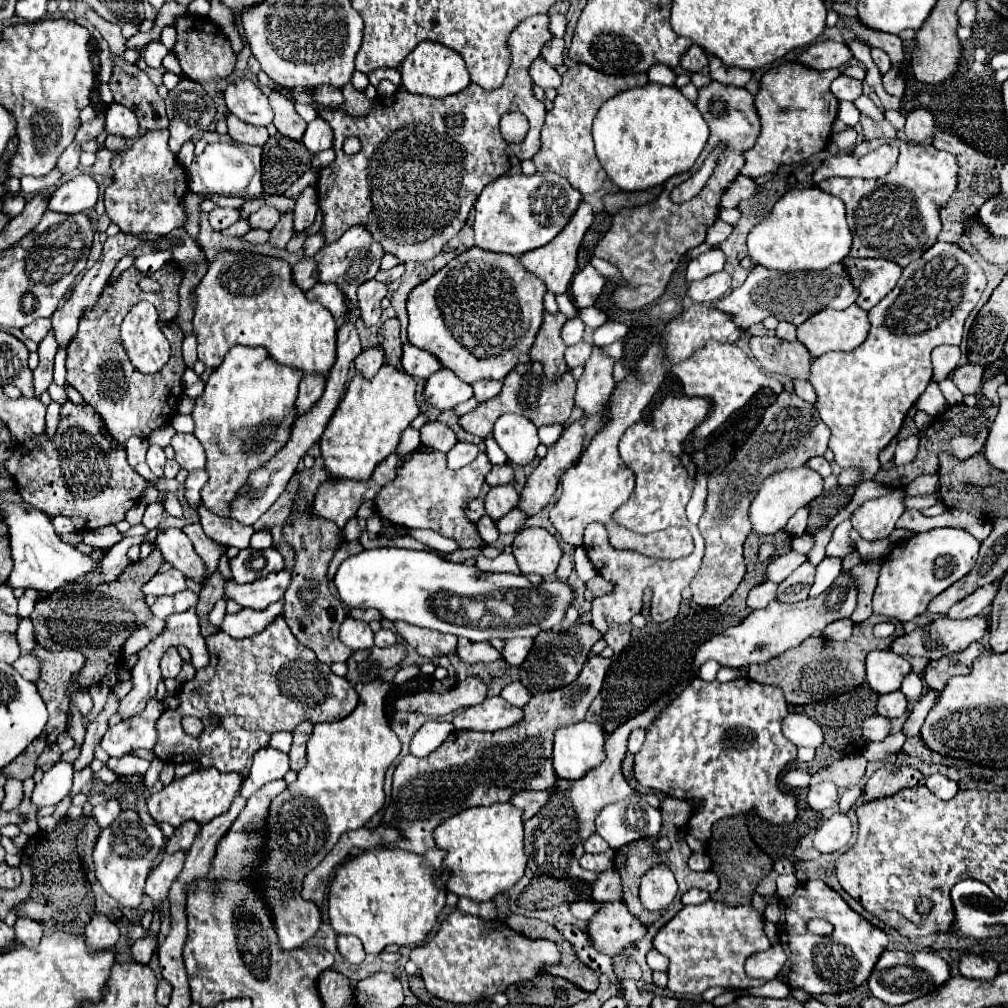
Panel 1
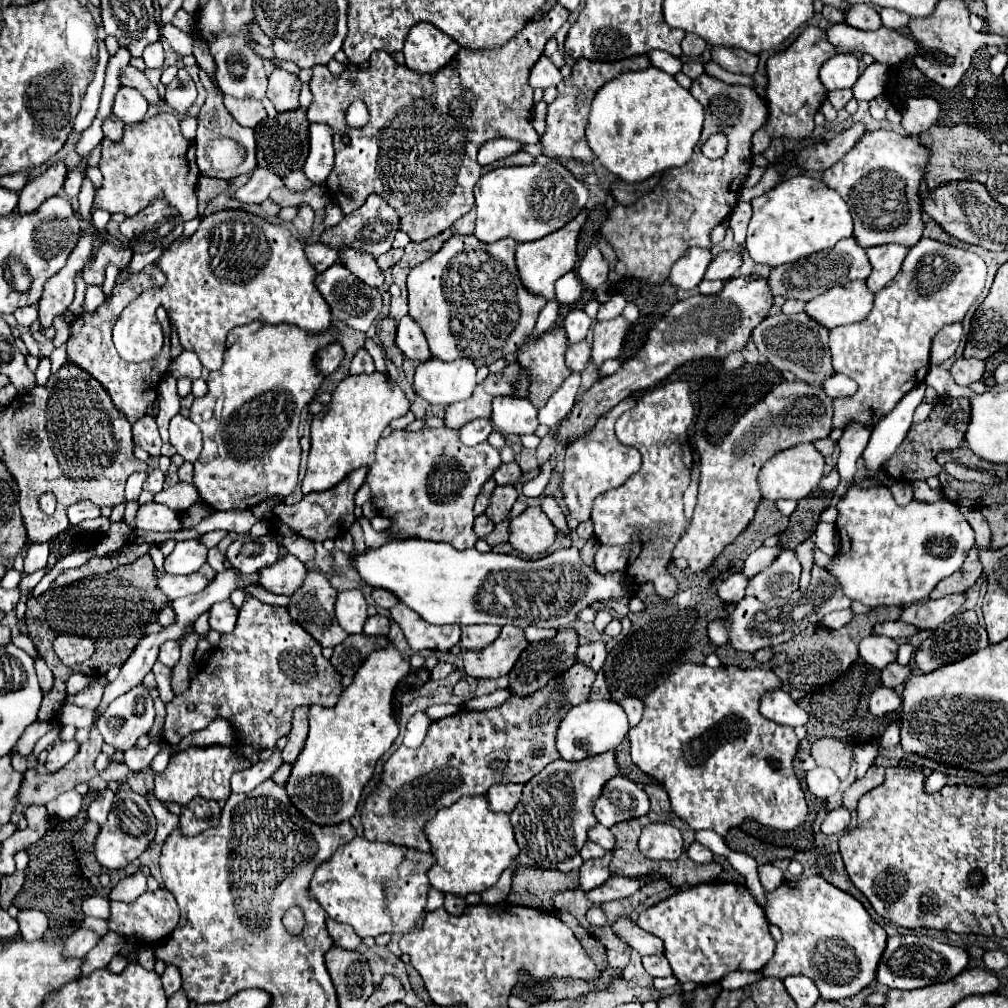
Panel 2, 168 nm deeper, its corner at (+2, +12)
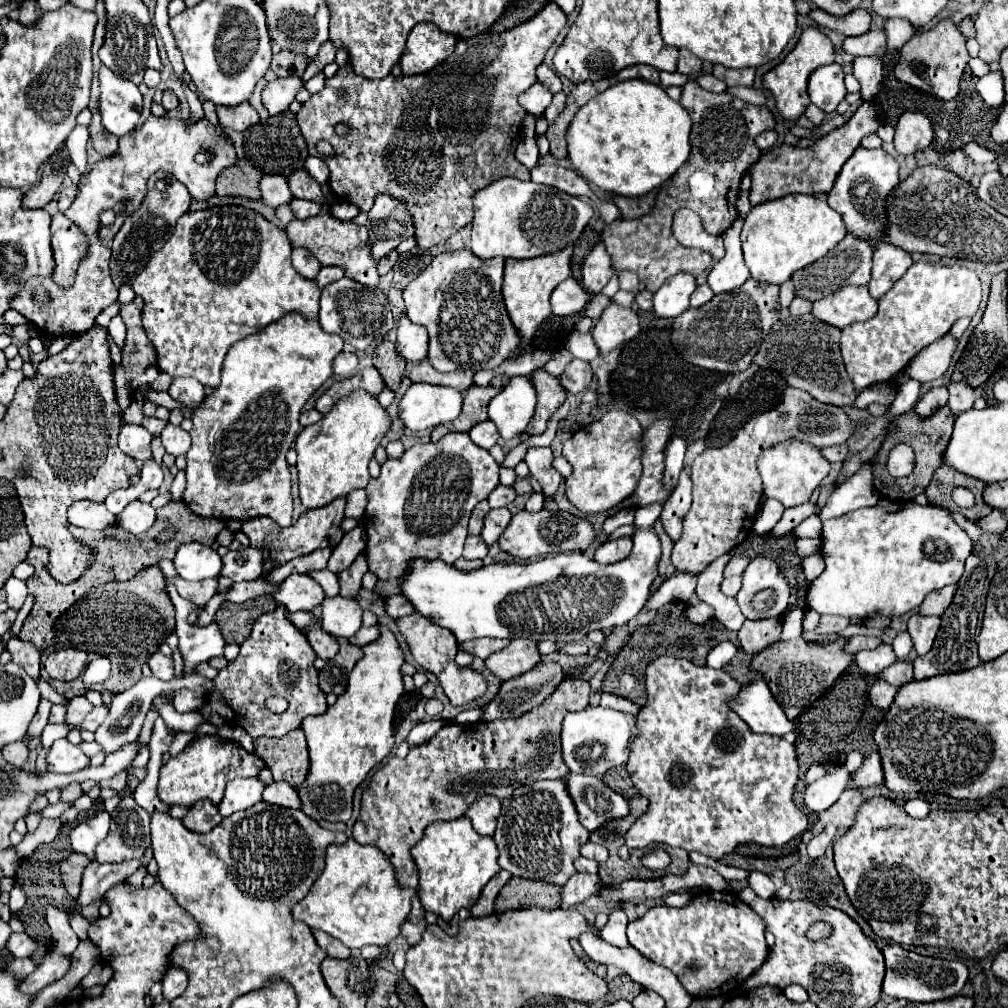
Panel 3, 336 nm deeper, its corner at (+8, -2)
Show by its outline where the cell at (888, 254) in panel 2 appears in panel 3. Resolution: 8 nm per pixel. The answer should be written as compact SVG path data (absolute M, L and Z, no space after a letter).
M879 242L873 254L873 278L869 282L869 292L875 298L881 298L913 264L909 252L889 244Z

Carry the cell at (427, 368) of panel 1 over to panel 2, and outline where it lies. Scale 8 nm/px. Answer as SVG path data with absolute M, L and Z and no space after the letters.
M411 316L401 318L401 322L397 326L397 346L411 360L425 362L431 358L429 344L427 344L421 328L411 320Z

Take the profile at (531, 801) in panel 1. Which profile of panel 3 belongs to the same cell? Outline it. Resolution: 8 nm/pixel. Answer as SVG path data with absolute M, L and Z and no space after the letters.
M479 796L471 806L469 810L465 812L471 822L473 822L473 828L481 834L481 836L493 836L495 832L495 826L497 826L497 816L501 812L501 802L495 798L495 796Z

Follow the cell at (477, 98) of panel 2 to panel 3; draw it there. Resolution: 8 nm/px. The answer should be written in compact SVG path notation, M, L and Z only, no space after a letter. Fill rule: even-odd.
M549 2L541 12L537 12L535 18L511 30L483 32L481 36L459 40L449 60L443 60L437 64L437 68L417 76L395 78L389 74L381 80L367 80L357 76L349 64L339 68L333 78L325 80L325 88L319 94L313 94L297 112L297 122L307 142L309 154L319 156L319 140L331 142L335 150L333 156L323 156L331 170L331 190L343 202L357 204L361 212L371 208L371 202L377 198L377 194L403 198L415 218L415 236L419 240L419 248L431 248L445 242L451 234L473 220L473 194L477 190L505 176L529 180L529 168L525 168L515 158L515 148L521 142L521 122L527 114L525 108L519 106L517 98L537 82L535 68L543 62L545 52L565 22L565 12L557 4ZM489 86L493 86L491 96ZM339 90L345 90L345 98L339 96ZM339 122L349 126L345 136L333 130L333 126Z

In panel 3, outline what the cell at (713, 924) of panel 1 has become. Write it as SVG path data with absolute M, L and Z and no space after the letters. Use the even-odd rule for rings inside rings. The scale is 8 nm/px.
M703 892L683 908L655 906L645 916L627 924L627 938L643 956L679 976L691 996L725 996L765 962L765 922L731 892ZM695 964L695 970L687 970Z

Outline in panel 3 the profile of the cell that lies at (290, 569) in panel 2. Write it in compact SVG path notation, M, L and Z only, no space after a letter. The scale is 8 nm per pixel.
M291 574L273 596L277 604L283 604L289 612L305 610L311 612L325 600L323 588L307 574Z

